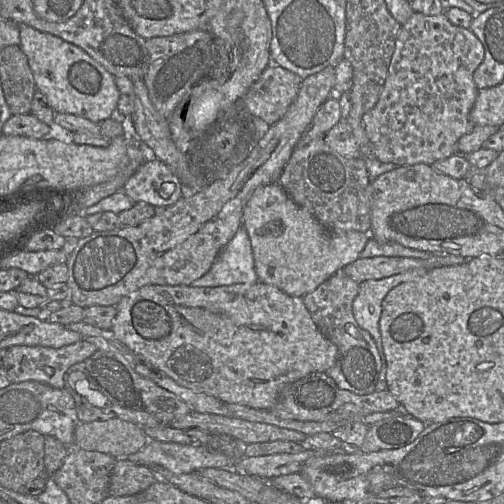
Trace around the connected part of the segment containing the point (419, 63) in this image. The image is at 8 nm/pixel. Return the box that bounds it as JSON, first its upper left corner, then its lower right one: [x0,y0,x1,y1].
[362,11,483,166]

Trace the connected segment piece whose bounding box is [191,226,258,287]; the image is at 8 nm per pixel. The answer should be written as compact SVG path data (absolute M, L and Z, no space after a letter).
M241 226L219 252L211 268L192 282L194 287L219 287L233 284L253 284L258 281L251 242Z

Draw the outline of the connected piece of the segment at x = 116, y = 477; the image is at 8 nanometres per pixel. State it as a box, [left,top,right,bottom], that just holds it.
[109,458,158,497]

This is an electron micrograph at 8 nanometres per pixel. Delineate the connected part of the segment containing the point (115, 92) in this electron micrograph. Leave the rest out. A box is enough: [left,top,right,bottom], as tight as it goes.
[18,25,120,122]

